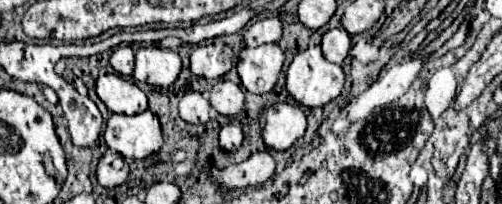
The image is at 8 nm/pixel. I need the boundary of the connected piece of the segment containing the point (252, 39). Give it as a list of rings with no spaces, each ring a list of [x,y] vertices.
[[[278,18],[256,20],[244,32],[244,42],[250,48],[262,46],[262,44],[274,44],[274,42],[280,42],[280,38],[282,38],[282,22]]]

